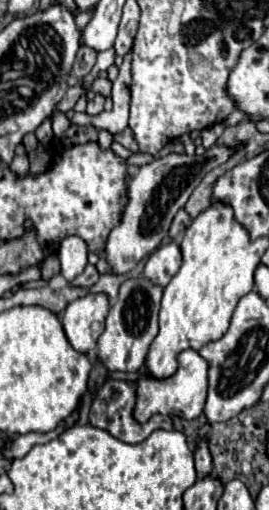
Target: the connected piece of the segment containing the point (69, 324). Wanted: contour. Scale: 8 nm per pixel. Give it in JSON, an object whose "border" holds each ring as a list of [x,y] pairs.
{"border":[[[89,293],[67,305],[61,323],[75,351],[85,355],[95,351],[97,339],[105,329],[107,311],[109,301],[103,293]]]}

